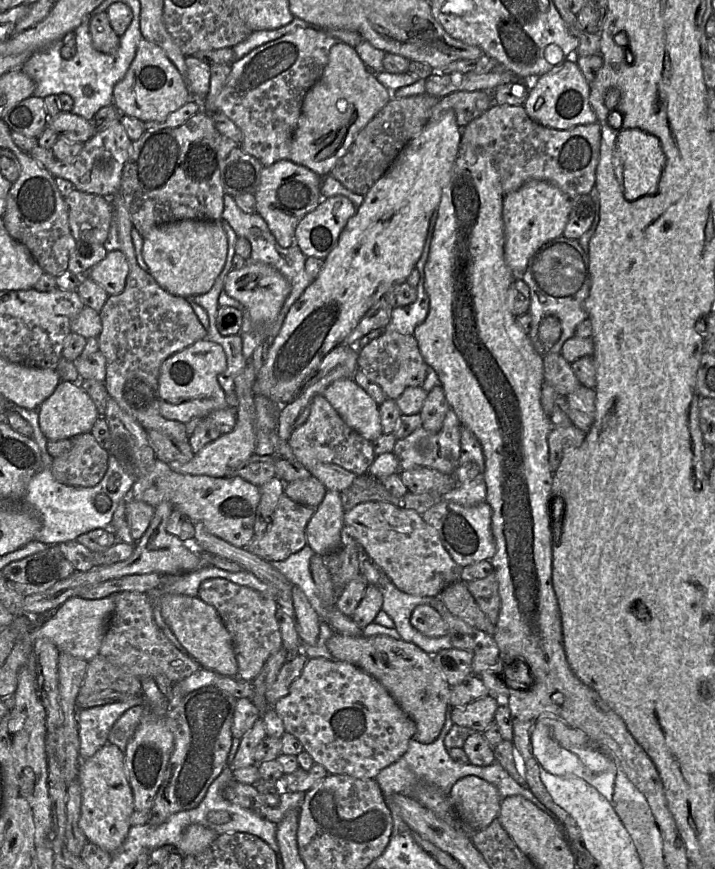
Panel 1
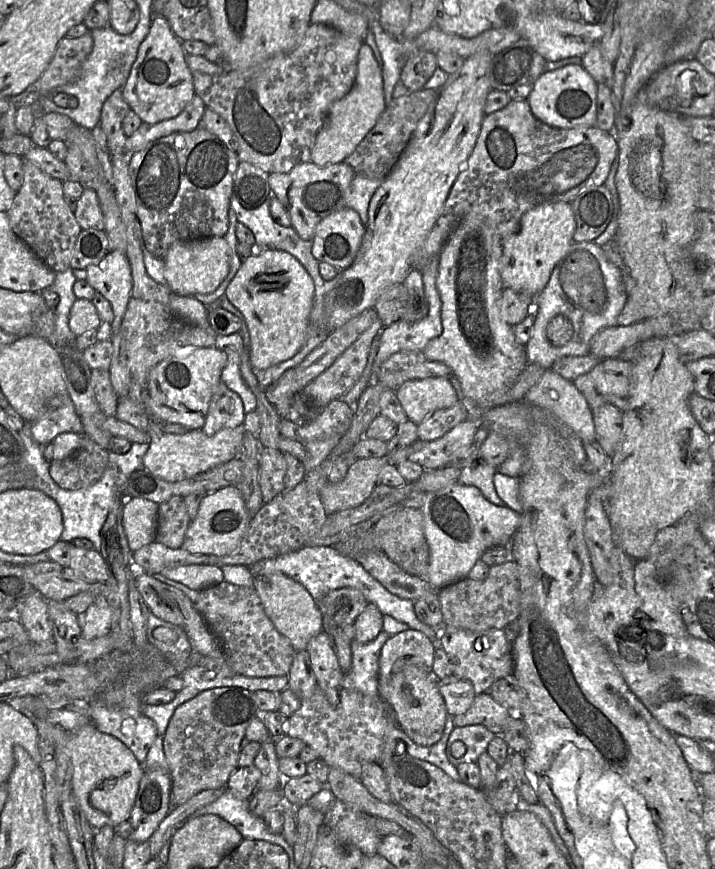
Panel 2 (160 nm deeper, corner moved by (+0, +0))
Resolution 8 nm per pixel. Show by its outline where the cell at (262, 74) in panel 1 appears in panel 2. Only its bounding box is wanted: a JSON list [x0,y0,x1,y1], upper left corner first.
[191,23,362,174]

